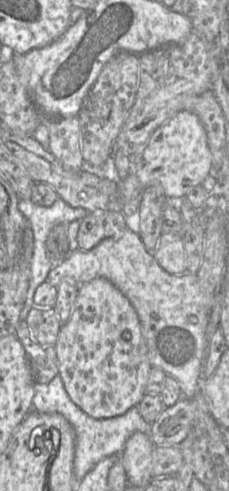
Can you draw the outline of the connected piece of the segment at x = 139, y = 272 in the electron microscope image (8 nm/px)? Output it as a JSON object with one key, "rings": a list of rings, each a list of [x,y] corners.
{"rings":[[[126,228],[121,235],[105,238],[90,250],[75,250],[57,265],[53,265],[47,282],[58,286],[63,281],[81,285],[102,277],[112,282],[135,308],[141,324],[143,337],[148,347],[148,359],[152,367],[158,367],[175,378],[184,398],[192,398],[200,391],[201,374],[208,349],[206,328],[208,312],[206,300],[200,290],[196,274],[169,274],[157,262],[152,252],[146,250],[138,233]]]}

